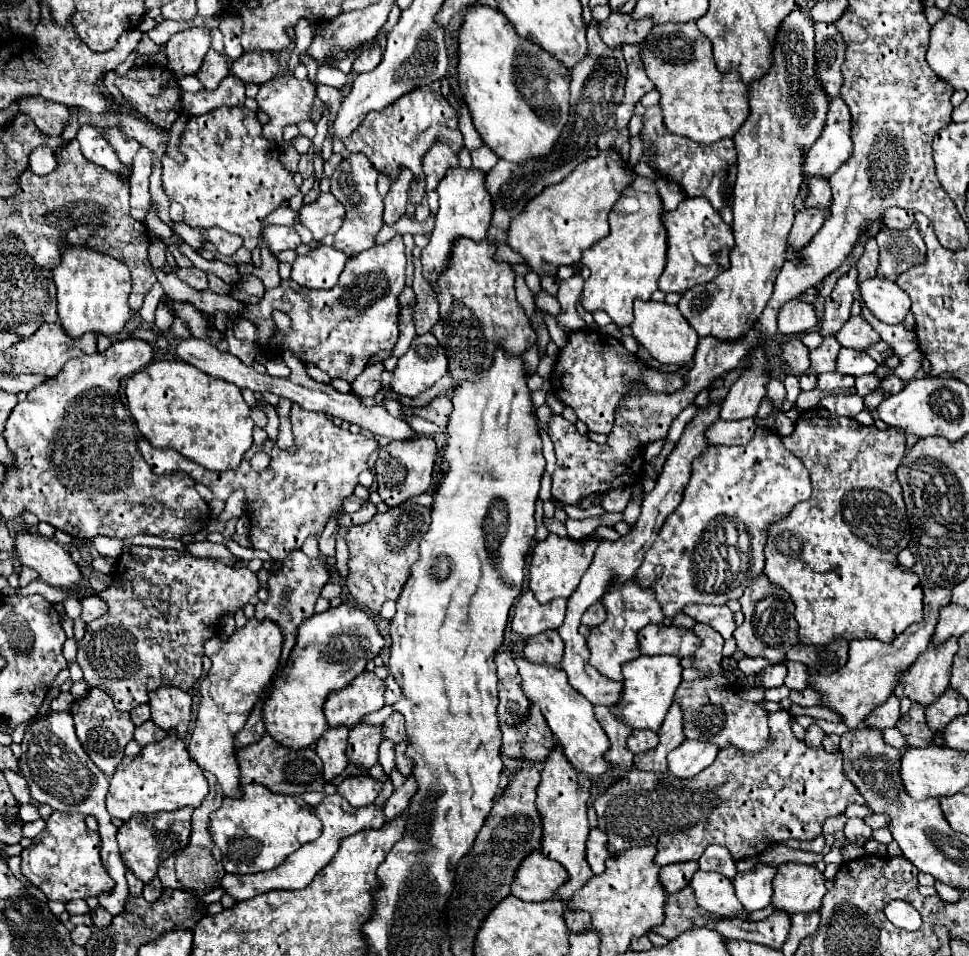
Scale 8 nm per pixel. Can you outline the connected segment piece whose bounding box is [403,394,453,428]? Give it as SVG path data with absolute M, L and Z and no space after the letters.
M441 394L425 408L403 408L403 412L409 414L409 416L413 416L413 414L421 416L421 418L425 418L425 420L441 426L441 428L445 428L447 422L449 422L449 414L453 412L453 404L451 404L449 396Z

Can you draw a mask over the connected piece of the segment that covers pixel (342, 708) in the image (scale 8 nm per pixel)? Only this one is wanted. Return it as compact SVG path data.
M373 672L359 674L345 690L333 692L327 698L323 706L327 724L331 728L357 726L365 714L383 708L385 688L385 682L377 678Z

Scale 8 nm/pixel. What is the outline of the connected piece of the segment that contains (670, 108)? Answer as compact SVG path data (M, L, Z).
M695 22L653 26L643 42L641 58L649 78L655 82L655 90L661 94L663 122L673 134L711 144L721 138L733 138L747 120L747 86L737 72L731 76L717 70L711 42L697 30Z

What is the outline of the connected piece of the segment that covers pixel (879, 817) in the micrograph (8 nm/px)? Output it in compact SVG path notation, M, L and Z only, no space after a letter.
M869 814L865 818L865 824L871 826L871 830L879 830L879 828L887 828L889 818L887 818L887 814Z

